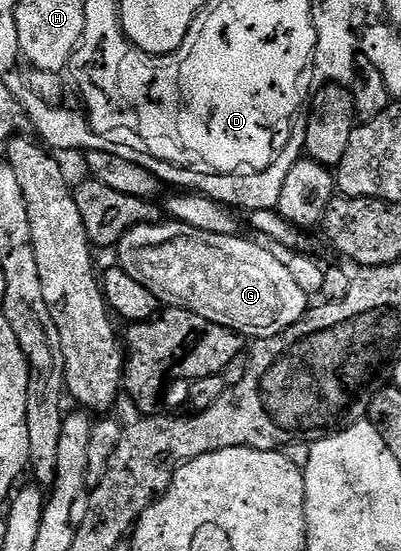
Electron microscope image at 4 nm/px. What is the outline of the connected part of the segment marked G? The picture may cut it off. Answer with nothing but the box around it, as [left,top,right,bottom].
[116,219,308,339]

